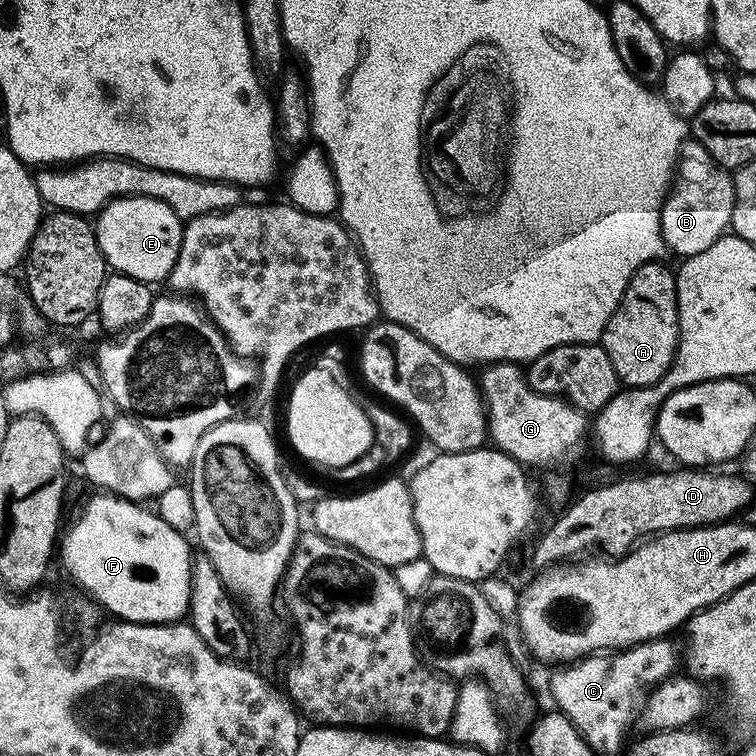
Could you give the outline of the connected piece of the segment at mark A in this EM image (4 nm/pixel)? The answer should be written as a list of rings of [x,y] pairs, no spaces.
[[[651,260],[634,270],[620,305],[606,322],[602,343],[621,385],[646,388],[668,373],[680,344],[676,273],[671,267],[668,269],[660,260]]]

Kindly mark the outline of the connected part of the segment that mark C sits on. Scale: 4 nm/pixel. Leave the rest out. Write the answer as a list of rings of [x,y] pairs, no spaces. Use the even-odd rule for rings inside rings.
[[[661,638],[658,640],[647,640],[641,644],[636,644],[632,648],[621,648],[611,654],[589,654],[581,656],[578,660],[555,669],[552,676],[552,700],[555,707],[586,738],[586,742],[592,747],[593,753],[616,752],[625,747],[624,739],[628,736],[628,731],[632,728],[632,723],[637,723],[641,715],[644,702],[648,698],[648,693],[663,684],[666,680],[671,680],[677,675],[676,663],[681,663],[682,656],[676,653],[676,648],[671,644],[671,639]]]

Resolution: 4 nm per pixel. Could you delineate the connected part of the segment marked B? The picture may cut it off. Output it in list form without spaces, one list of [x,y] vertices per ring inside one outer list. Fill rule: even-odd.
[[[687,139],[680,148],[677,186],[671,187],[660,210],[660,232],[665,247],[687,258],[712,246],[729,229],[733,214],[733,175],[714,162],[704,146]]]

